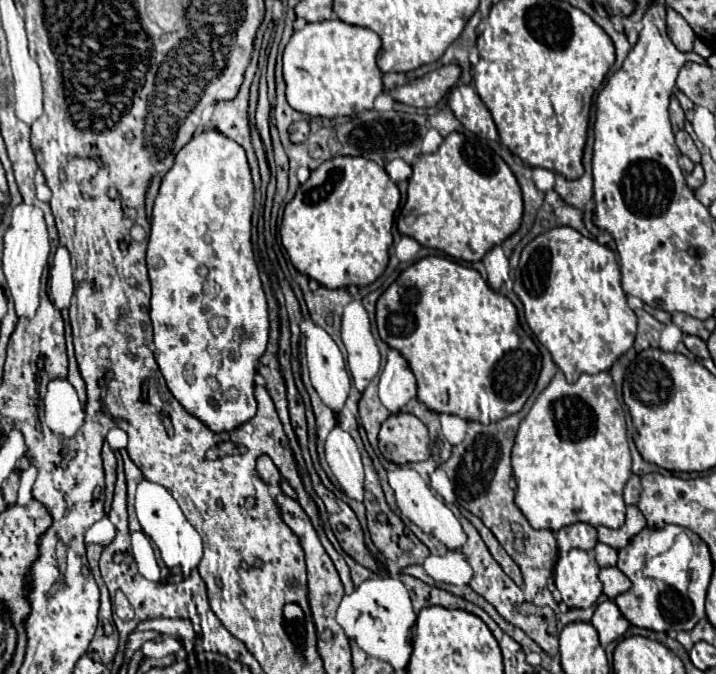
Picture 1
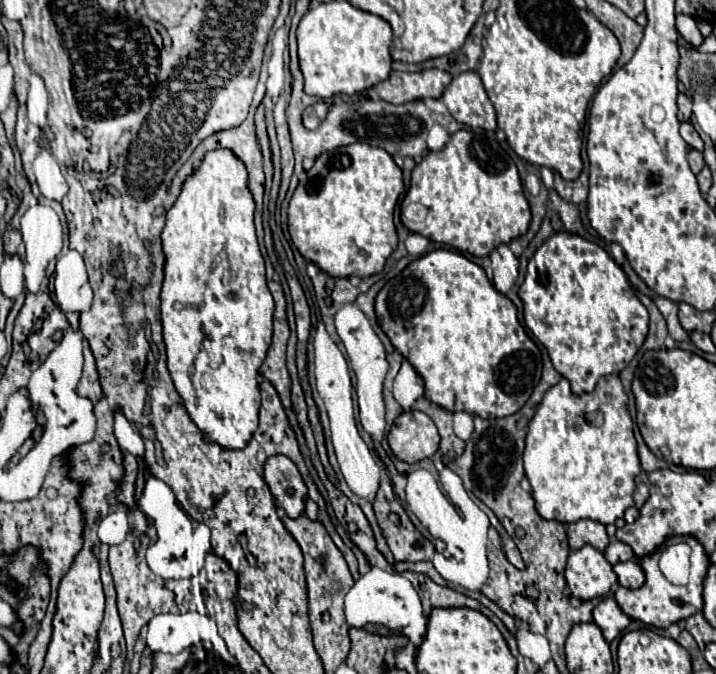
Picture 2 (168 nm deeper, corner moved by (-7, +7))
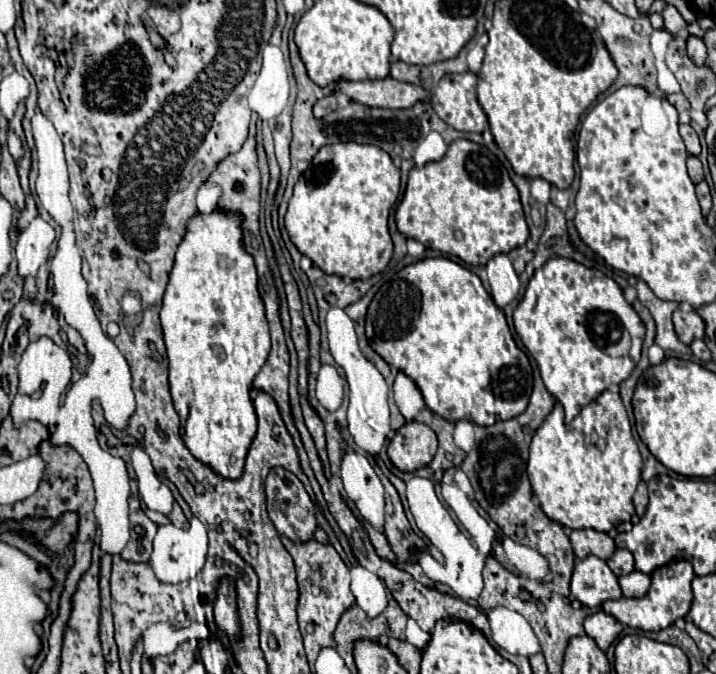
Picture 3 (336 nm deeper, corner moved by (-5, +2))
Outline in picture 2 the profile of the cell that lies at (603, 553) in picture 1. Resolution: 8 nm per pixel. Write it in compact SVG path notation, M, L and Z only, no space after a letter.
M611 540L609 546L605 548L605 558L609 564L617 564L617 562L625 562L625 560L631 560L635 554L633 550L625 544L625 542L619 542L619 540Z

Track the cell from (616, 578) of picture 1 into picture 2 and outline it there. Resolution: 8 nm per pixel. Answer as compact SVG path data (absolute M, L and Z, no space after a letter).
M627 560L627 562L619 562L613 566L613 572L619 578L619 584L625 588L639 588L645 582L645 574L639 566L637 560Z

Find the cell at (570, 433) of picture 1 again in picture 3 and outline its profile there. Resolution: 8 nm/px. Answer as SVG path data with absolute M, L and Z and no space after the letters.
M605 391L587 405L569 425L563 423L563 407L557 403L531 441L529 481L541 509L551 521L571 529L611 531L631 521L633 493L641 481L641 453L619 393Z

